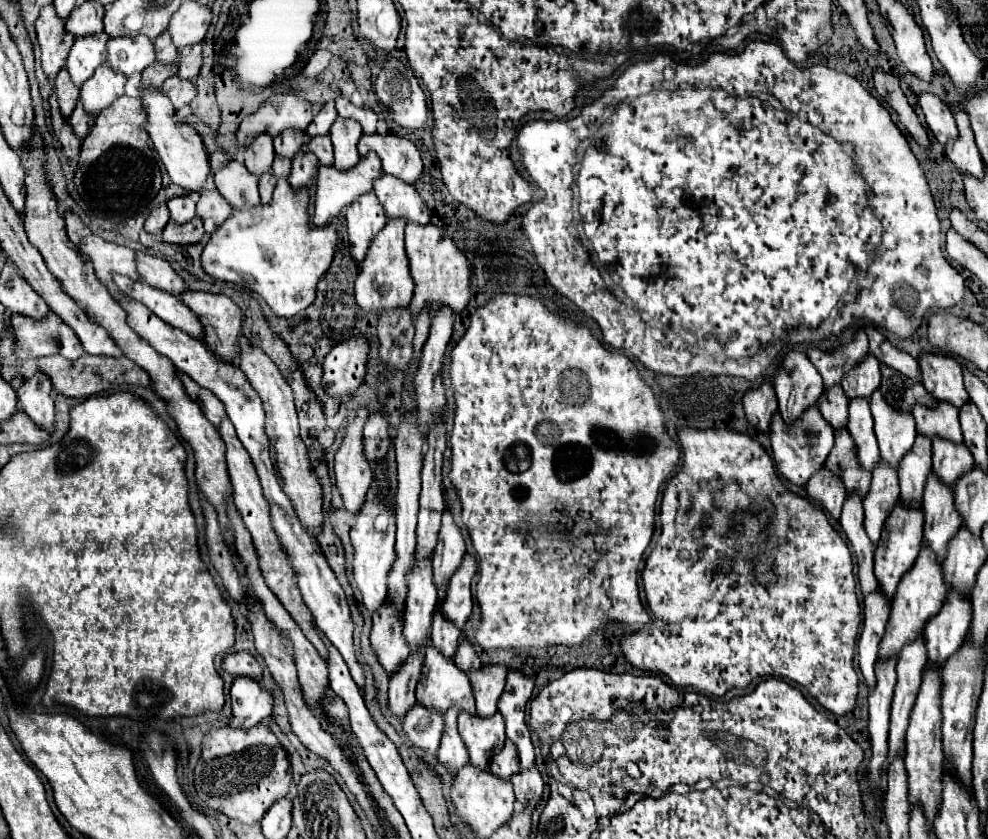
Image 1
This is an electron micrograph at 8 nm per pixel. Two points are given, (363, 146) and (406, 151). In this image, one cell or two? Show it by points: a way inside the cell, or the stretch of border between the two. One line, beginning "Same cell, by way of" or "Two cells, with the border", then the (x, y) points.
Same cell, by way of (366, 140)

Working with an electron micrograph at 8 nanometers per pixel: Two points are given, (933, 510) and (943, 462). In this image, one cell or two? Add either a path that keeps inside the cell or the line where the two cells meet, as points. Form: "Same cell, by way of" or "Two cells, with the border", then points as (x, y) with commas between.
Two cells, with the border (933, 472), (935, 473), (935, 476), (938, 476), (938, 479), (944, 485), (946, 485), (946, 487), (949, 487), (951, 490), (953, 490)

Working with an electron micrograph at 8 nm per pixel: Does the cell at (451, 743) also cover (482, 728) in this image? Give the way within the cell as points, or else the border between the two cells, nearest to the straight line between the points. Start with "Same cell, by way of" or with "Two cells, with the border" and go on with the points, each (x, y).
Two cells, with the border (460, 713), (457, 718), (457, 728), (458, 733), (460, 734), (460, 737), (462, 738), (464, 745), (466, 746), (467, 752), (469, 753), (469, 764)

